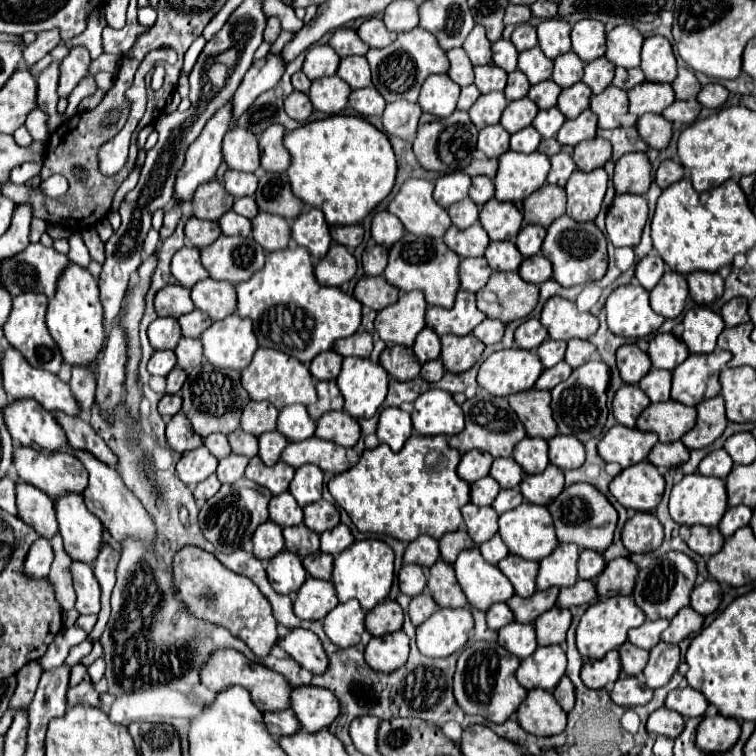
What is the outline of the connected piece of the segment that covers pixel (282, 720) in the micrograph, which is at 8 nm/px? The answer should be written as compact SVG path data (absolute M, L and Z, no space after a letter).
M291 709L265 711L265 713L263 713L263 721L265 721L267 731L269 731L273 737L293 735L295 731L299 731L299 723L297 723L297 719L295 719L295 715L293 715Z

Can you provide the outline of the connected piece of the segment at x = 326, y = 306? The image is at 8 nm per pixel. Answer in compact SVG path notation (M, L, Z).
M287 247L281 251L267 253L263 269L259 269L249 281L235 285L237 291L237 315L249 317L253 321L253 331L259 339L259 347L269 347L283 351L301 363L309 365L319 353L333 349L335 341L353 335L361 325L361 303L351 295L343 293L339 287L323 287L317 283L311 255L305 247Z

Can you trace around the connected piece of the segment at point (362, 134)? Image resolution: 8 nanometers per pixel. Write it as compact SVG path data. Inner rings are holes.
M333 115L305 123L285 135L285 147L293 157L287 171L293 193L303 203L321 209L329 225L363 221L393 191L397 173L393 147L387 135L363 117Z

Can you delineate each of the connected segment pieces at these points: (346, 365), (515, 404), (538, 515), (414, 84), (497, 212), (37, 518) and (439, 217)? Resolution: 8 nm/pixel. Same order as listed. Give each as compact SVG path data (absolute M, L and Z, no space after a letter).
M345 357L337 385L345 397L345 411L355 419L369 419L387 397L389 375L379 363L361 357Z
M529 389L521 391L517 395L509 397L509 403L521 423L525 425L525 431L529 437L543 437L543 439L553 439L557 435L557 425L551 417L551 393L549 391L539 391L539 389Z
M523 501L517 509L511 509L499 517L499 535L505 541L505 545L509 547L509 553L519 555L523 559L533 559L533 561L541 561L543 557L553 553L553 549L559 543L549 509L537 507L527 501Z
M415 27L413 31L407 31L407 33L399 33L399 37L393 41L393 45L389 45L385 49L369 49L369 53L365 57L371 65L373 87L377 91L381 91L381 95L387 101L405 99L409 103L417 103L423 81L433 73L449 71L449 59L445 55L445 51L437 43L437 39L433 39L433 35L429 35L421 27Z
M491 199L481 207L479 221L491 241L515 241L521 231L523 215L513 203Z
M23 481L15 485L15 493L17 493L17 513L21 521L31 525L41 537L51 539L53 533L59 529L53 499L45 495L41 489Z
M407 179L389 203L389 213L399 217L403 227L413 235L443 237L451 227L451 219L447 211L435 203L433 183L427 179Z

